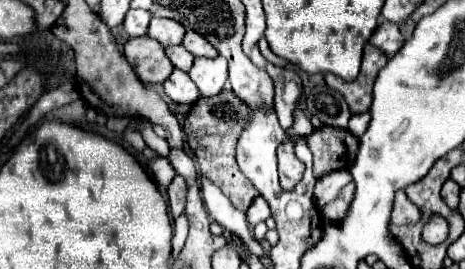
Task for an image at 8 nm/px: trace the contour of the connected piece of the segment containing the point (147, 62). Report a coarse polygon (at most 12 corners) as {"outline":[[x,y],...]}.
{"outline":[[148,35],[128,39],[124,57],[142,83],[164,83],[174,69]]}

